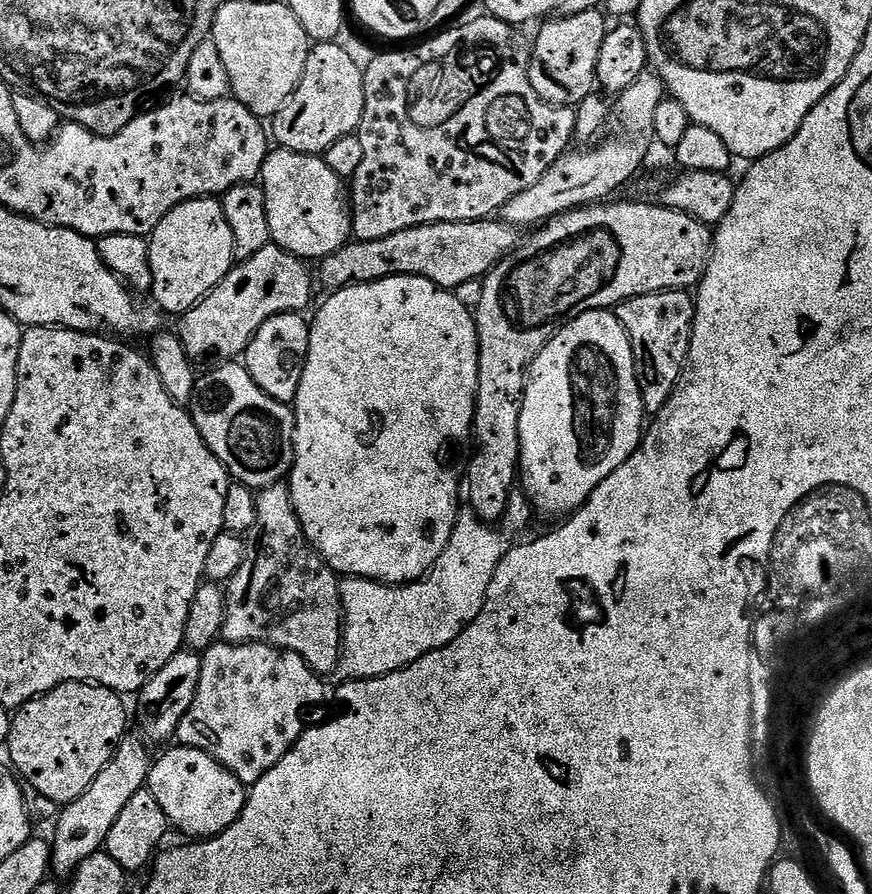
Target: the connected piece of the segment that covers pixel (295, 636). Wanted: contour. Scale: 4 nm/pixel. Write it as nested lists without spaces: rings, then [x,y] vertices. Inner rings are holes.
[[[287,483],[271,484],[269,488],[259,489],[256,505],[258,516],[246,536],[244,561],[224,588],[224,624],[220,627],[220,636],[229,644],[284,646],[287,640],[296,640],[294,650],[317,674],[335,673],[342,639],[340,580],[337,573],[325,564],[306,538],[292,505]]]

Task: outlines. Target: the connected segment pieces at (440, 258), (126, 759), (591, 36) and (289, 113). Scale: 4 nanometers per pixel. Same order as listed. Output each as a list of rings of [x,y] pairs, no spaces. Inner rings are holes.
[[[502,218],[414,226],[410,230],[398,230],[398,234],[390,234],[390,238],[356,240],[345,244],[319,261],[318,280],[328,290],[335,290],[348,288],[351,284],[378,282],[391,276],[417,276],[434,282],[440,288],[454,290],[462,286],[462,282],[487,276],[499,260],[513,255],[521,243],[520,236],[521,233]]]
[[[125,735],[114,758],[104,767],[102,774],[94,778],[90,790],[86,790],[86,794],[59,809],[54,821],[56,833],[50,836],[52,845],[50,868],[57,877],[71,877],[78,865],[86,862],[86,858],[101,851],[107,845],[110,826],[118,822],[118,814],[122,814],[122,810],[128,805],[130,798],[134,798],[134,794],[145,791],[154,756],[153,753],[148,753],[149,745],[139,735],[136,735],[137,737],[132,735]]]
[[[600,10],[560,16],[541,23],[536,41],[530,44],[528,62],[530,86],[534,86],[534,94],[557,108],[576,108],[587,96],[593,95],[598,88],[598,54],[602,51],[602,42],[609,27],[605,13]]]
[[[316,42],[311,45],[306,58],[306,70],[302,70],[302,78],[294,94],[271,121],[270,132],[279,147],[315,156],[334,146],[338,138],[353,135],[359,129],[363,109],[362,64],[340,42]]]

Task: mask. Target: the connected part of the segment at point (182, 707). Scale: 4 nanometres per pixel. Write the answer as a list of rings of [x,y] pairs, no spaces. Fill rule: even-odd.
[[[182,650],[162,666],[162,670],[155,672],[144,684],[138,693],[140,701],[136,704],[134,720],[140,723],[139,731],[145,741],[153,745],[160,744],[163,740],[172,740],[176,735],[178,726],[190,710],[198,690],[198,678],[202,674],[202,656],[199,652]],[[144,731],[144,732],[143,732]],[[153,740],[153,741],[152,741]]]

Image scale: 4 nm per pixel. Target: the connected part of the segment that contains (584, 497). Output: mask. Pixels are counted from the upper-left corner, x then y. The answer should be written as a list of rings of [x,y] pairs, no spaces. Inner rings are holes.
[[[601,310],[599,312],[584,312],[578,318],[569,320],[563,328],[550,338],[547,346],[534,358],[531,368],[528,370],[528,384],[524,387],[524,401],[522,402],[522,418],[520,419],[520,470],[518,473],[518,484],[523,495],[527,496],[529,504],[537,513],[544,516],[567,517],[569,514],[581,508],[590,498],[590,494],[601,482],[618,466],[625,464],[634,454],[634,450],[639,448],[640,441],[646,431],[646,413],[642,394],[638,386],[636,377],[636,359],[630,338],[626,330],[620,325],[615,311]]]

